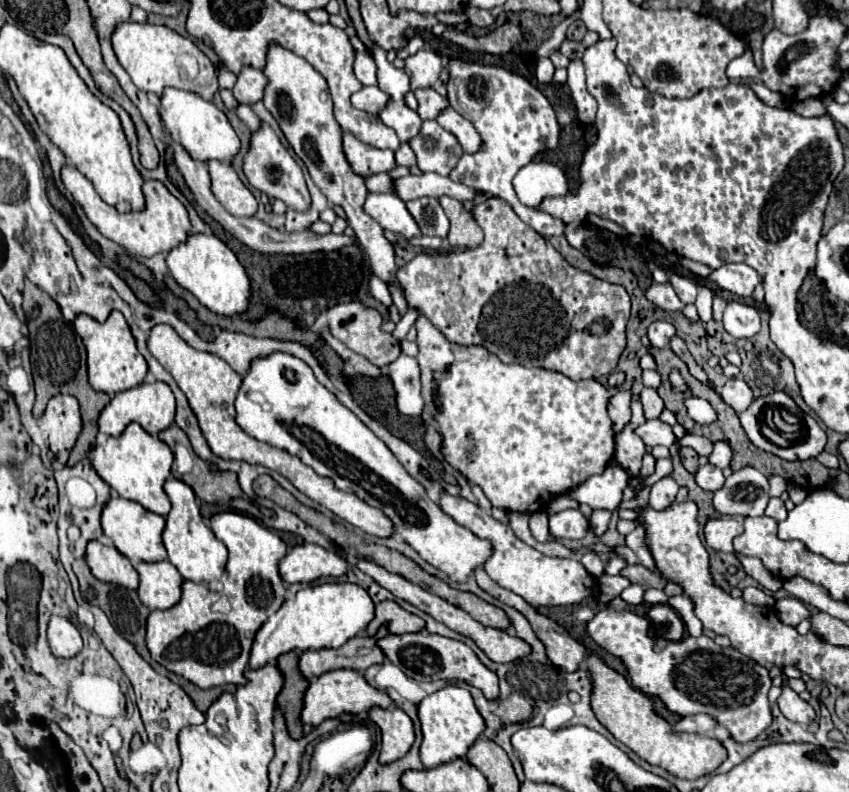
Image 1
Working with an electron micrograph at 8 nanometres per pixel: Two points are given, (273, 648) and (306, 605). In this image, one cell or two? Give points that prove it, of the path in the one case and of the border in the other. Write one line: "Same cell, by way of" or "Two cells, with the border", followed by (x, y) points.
Same cell, by way of (289, 623)

